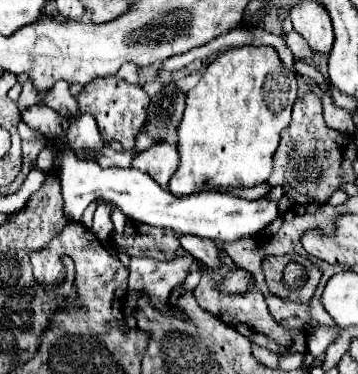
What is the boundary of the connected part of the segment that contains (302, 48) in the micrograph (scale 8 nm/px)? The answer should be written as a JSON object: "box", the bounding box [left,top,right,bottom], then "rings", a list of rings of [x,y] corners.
{"box":[283,31,311,61],"rings":[[[291,31],[291,33],[283,35],[283,41],[285,41],[285,45],[291,49],[295,61],[301,61],[301,59],[311,57],[311,49],[307,49],[307,45],[305,45],[303,37],[299,37],[299,33]]]}

